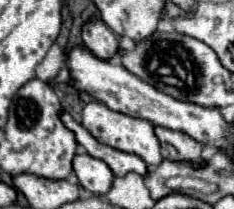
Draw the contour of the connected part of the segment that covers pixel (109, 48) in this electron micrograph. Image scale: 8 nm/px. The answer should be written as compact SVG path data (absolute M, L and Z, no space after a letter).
M94 19L92 23L84 25L82 39L84 45L102 61L110 61L120 47L120 39L100 19Z

